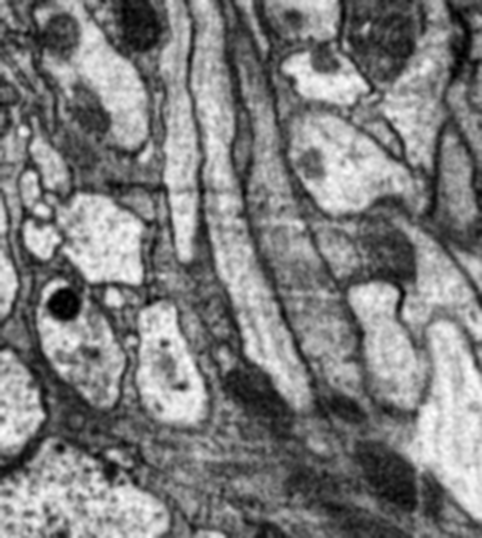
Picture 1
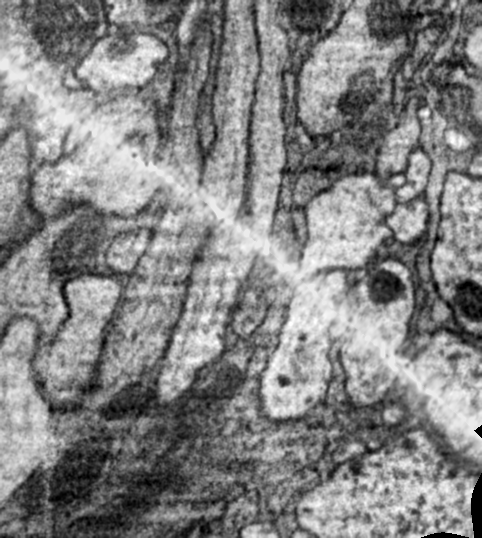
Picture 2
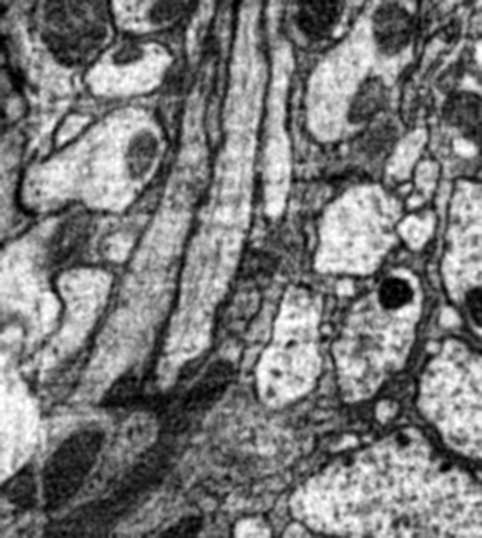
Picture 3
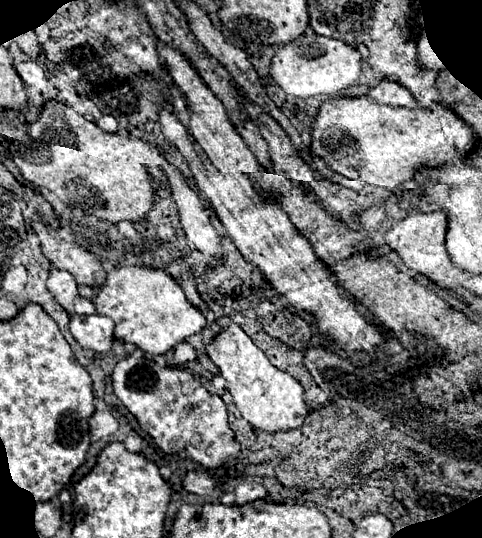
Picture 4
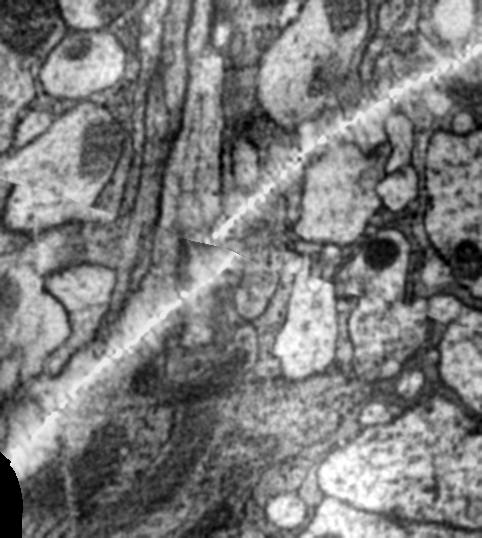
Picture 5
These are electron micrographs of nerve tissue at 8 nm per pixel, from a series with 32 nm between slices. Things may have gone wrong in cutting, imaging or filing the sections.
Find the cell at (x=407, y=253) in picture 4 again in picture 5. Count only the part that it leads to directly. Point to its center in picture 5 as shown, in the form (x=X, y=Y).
(x=84, y=290)

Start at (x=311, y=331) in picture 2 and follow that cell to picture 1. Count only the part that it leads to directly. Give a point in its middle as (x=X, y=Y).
(x=171, y=389)

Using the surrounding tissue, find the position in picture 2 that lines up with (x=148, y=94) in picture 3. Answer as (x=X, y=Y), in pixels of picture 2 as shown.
(x=140, y=88)

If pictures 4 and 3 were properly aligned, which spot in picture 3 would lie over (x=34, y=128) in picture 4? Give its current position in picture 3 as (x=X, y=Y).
(x=407, y=5)

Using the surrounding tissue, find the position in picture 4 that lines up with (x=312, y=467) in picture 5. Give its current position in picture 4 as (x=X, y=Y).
(x=325, y=507)

